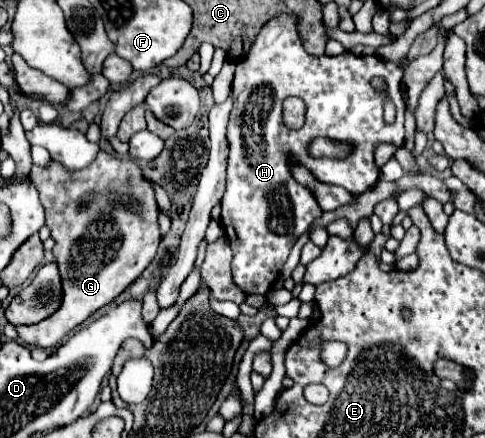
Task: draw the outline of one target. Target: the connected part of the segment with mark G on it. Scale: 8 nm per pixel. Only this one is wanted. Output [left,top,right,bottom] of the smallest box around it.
[16,151,160,349]

